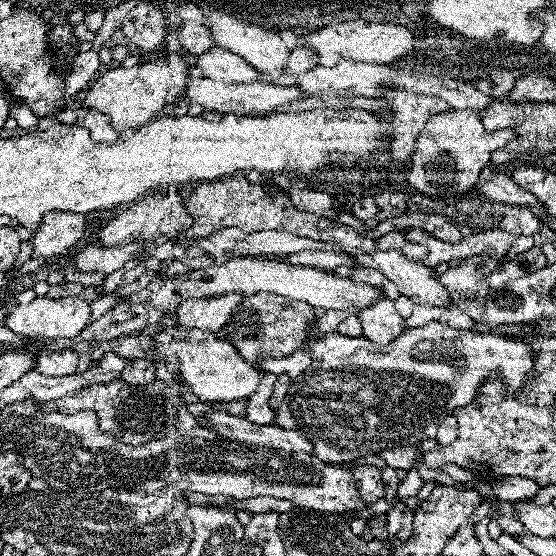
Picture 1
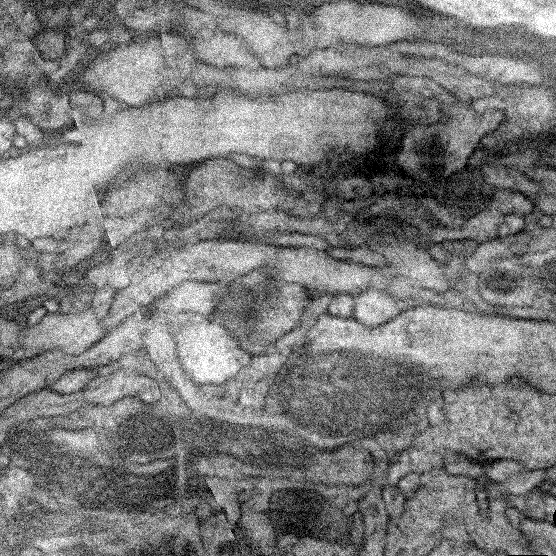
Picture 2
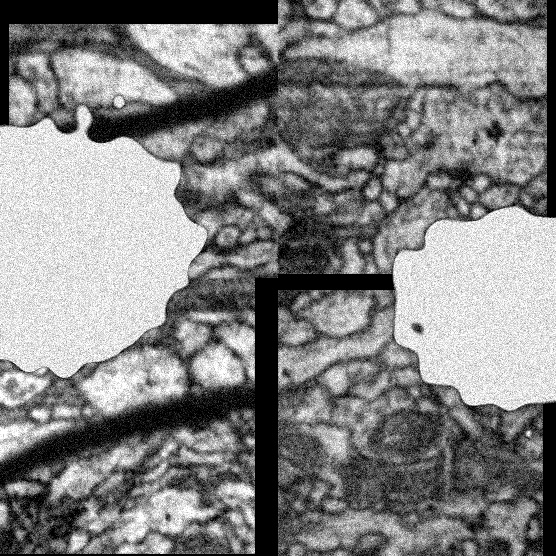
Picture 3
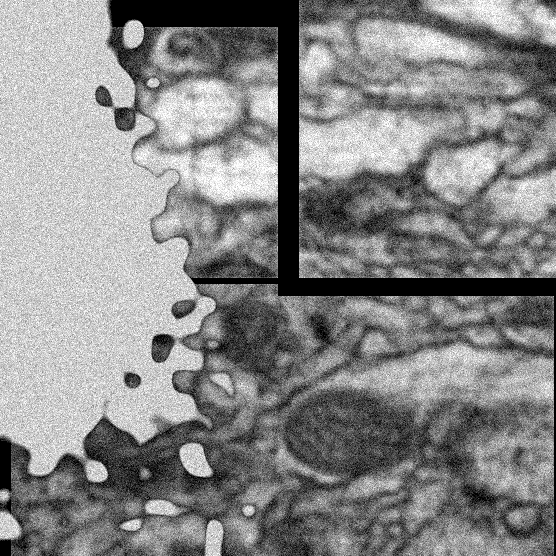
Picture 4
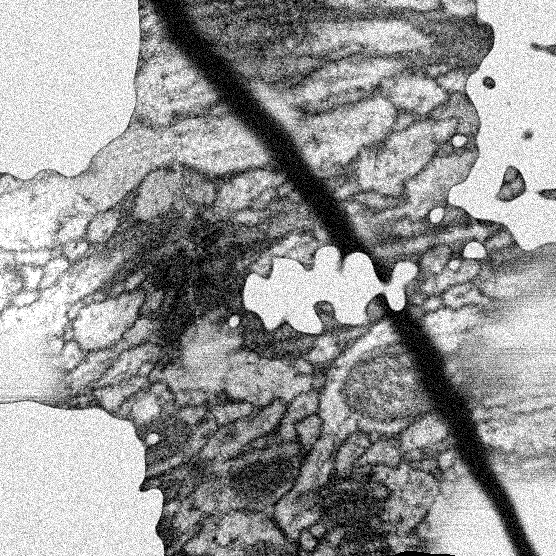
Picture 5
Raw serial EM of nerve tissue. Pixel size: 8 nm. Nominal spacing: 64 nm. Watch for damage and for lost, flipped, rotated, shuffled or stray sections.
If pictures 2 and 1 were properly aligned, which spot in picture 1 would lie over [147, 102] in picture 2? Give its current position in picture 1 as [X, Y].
[156, 120]

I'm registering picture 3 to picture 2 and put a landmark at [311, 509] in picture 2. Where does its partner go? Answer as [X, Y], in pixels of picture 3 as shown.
[322, 251]

